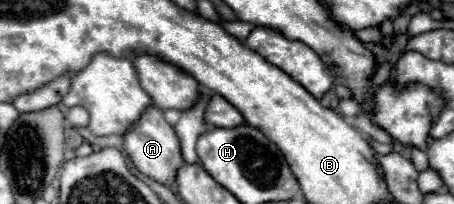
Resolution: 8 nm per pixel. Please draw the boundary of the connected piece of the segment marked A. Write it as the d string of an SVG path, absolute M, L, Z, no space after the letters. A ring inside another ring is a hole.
M148 106L142 112L140 120L136 124L132 124L130 130L126 130L124 152L128 154L128 158L134 162L134 166L142 174L146 174L166 186L174 184L174 168L178 168L178 164L184 164L182 154L178 152L178 136L174 136L174 128L164 120L164 112L156 106Z

